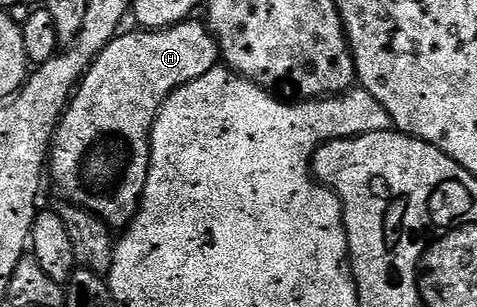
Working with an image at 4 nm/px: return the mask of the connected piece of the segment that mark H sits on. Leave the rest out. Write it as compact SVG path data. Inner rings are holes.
M185 20L179 22L176 26L165 26L162 30L144 30L136 32L140 34L125 34L112 39L107 47L100 53L95 62L87 67L86 73L79 83L78 89L75 91L74 97L69 101L55 131L50 147L50 178L52 174L52 182L56 185L56 190L65 198L65 203L71 204L73 207L80 207L97 218L103 219L105 223L112 222L127 223L129 219L135 215L140 201L140 195L144 192L145 175L142 173L148 168L148 151L150 149L150 135L152 132L152 122L156 118L156 111L163 104L164 99L168 97L172 91L184 86L188 82L198 80L206 72L210 72L218 62L218 47L216 39L213 38L211 30L203 21Z

